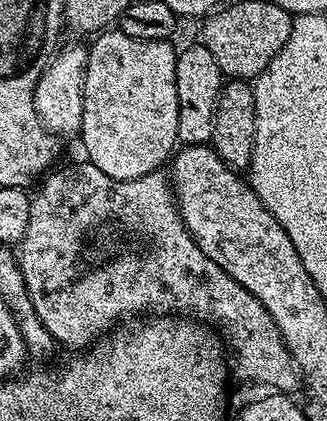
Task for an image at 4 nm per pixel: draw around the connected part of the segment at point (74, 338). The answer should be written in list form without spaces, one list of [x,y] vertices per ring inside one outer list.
[[[82,163],[82,165],[69,165],[66,169],[54,168],[36,186],[36,189],[37,194],[34,192],[29,199],[27,231],[19,242],[16,254],[23,271],[23,283],[27,283],[27,295],[31,295],[31,307],[35,307],[35,315],[39,315],[39,323],[43,323],[43,327],[47,327],[47,331],[54,337],[58,346],[66,345],[67,348],[73,349],[69,351],[85,351],[94,342],[100,342],[118,323],[124,322],[126,319],[137,319],[142,315],[180,315],[186,319],[195,315],[198,322],[208,323],[217,331],[221,329],[222,335],[220,334],[220,336],[231,354],[232,368],[233,365],[237,368],[237,373],[243,380],[254,381],[257,385],[270,385],[268,388],[273,391],[293,391],[289,389],[298,388],[297,366],[293,363],[289,348],[285,346],[285,340],[275,319],[267,313],[267,307],[255,295],[251,295],[251,291],[247,291],[239,283],[235,283],[235,279],[231,279],[231,275],[227,275],[227,271],[223,271],[223,267],[219,267],[219,263],[215,263],[215,259],[205,257],[203,251],[195,243],[195,239],[189,234],[189,228],[185,225],[185,220],[182,219],[181,213],[177,209],[170,178],[164,172],[148,173],[139,179],[120,181],[111,179],[111,175],[103,175],[103,171],[99,171],[99,167]]]

